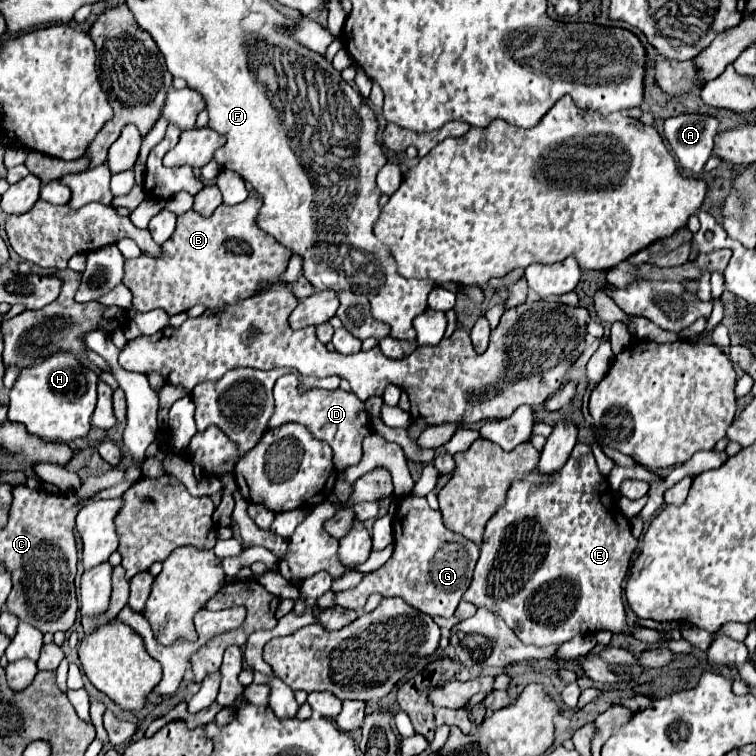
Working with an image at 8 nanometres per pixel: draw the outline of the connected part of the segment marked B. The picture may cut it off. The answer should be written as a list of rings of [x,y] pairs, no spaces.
[[[248,197],[238,205],[222,203],[212,217],[202,217],[196,211],[180,215],[176,231],[162,245],[160,255],[142,251],[138,259],[124,263],[124,285],[132,291],[130,317],[154,307],[164,309],[168,315],[178,315],[194,305],[224,307],[238,303],[248,299],[258,283],[272,281],[284,273],[292,251],[258,229],[256,217],[260,207],[262,201],[258,197]]]

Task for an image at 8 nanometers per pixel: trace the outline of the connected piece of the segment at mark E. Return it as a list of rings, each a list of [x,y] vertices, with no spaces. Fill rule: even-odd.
[[[576,443],[564,467],[552,475],[540,475],[538,469],[512,481],[504,505],[486,523],[480,559],[464,601],[500,615],[522,643],[556,645],[574,635],[586,635],[588,629],[608,629],[620,633],[626,629],[626,611],[622,603],[622,581],[630,567],[630,557],[638,541],[630,531],[630,521],[620,513],[606,477],[598,471],[594,455],[586,443]],[[536,611],[548,611],[544,621],[536,621]]]

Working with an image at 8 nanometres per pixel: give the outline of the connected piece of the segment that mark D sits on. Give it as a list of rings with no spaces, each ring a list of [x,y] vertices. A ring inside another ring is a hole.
[[[284,375],[276,381],[273,388],[275,402],[274,415],[270,419],[270,427],[280,427],[288,421],[300,423],[310,429],[310,433],[326,441],[334,451],[334,465],[338,471],[356,465],[362,455],[362,439],[370,433],[370,419],[364,409],[364,403],[342,389],[336,391],[322,391],[322,389],[308,389],[300,393],[300,379],[296,375]]]

